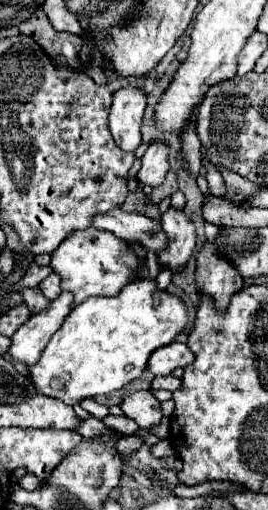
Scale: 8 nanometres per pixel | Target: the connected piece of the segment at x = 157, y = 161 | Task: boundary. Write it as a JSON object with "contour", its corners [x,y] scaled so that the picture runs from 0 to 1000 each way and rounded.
{"contour":[[[563,280],[526,308],[526,331],[511,339],[519,363],[556,363],[556,367],[593,367],[631,335],[631,316],[623,316],[631,288],[616,280]]]}

